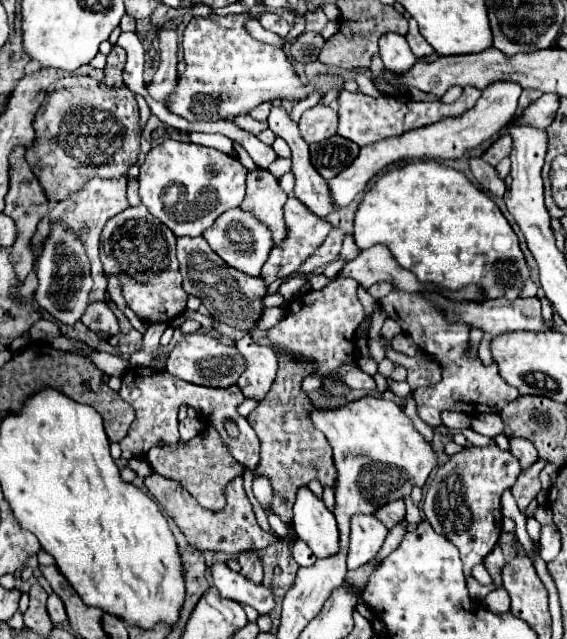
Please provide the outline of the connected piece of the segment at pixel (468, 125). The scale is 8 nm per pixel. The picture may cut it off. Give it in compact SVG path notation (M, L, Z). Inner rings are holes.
M495 81L483 89L483 95L477 101L475 109L463 113L457 119L443 119L425 129L415 129L401 137L391 137L391 139L383 139L379 143L365 145L361 149L359 157L351 163L351 167L347 167L337 177L329 179L329 193L331 193L331 201L335 205L335 209L347 207L355 199L355 195L365 189L365 185L371 177L375 177L381 169L385 169L391 163L397 163L403 157L409 157L409 159L427 159L427 157L429 159L459 159L459 157L463 157L463 153L467 149L481 145L493 133L503 129L503 125L511 119L511 113L515 113L515 109L517 109L517 99L519 99L521 91L523 89L519 83Z

